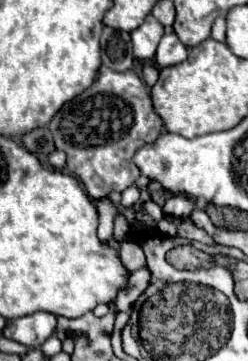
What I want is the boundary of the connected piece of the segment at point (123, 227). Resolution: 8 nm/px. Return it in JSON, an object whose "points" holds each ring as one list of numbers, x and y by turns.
{"points":[[122,213,116,215,116,219,114,219,114,241,122,243,128,237,128,231,130,231,130,223,126,221,126,217]]}

